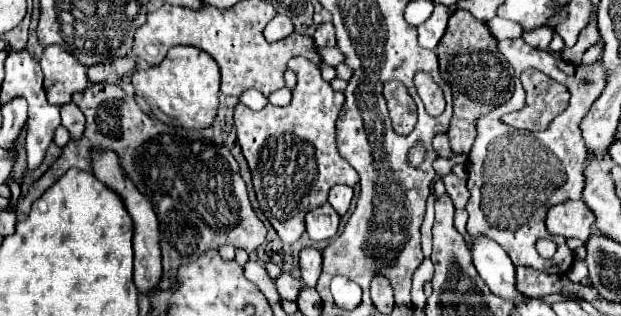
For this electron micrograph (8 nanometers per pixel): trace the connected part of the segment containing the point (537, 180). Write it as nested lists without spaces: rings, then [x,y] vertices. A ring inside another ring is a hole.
[[[523,38],[515,40],[501,40],[497,44],[499,52],[507,58],[511,66],[515,66],[515,92],[513,98],[489,112],[487,116],[481,116],[477,124],[477,140],[471,148],[469,160],[465,168],[469,170],[467,188],[471,192],[471,200],[467,204],[467,232],[475,236],[485,236],[495,240],[513,260],[515,266],[531,266],[545,274],[567,274],[567,270],[573,264],[573,252],[567,248],[565,238],[551,236],[545,228],[545,212],[549,206],[561,202],[561,200],[579,200],[581,190],[585,184],[583,178],[583,162],[589,158],[589,152],[583,144],[579,122],[589,112],[589,106],[597,100],[601,94],[601,88],[605,86],[605,70],[601,68],[601,62],[595,62],[591,66],[573,66],[569,62],[555,60],[551,54],[537,50],[529,44],[525,44]],[[525,68],[537,68],[555,82],[561,82],[567,86],[571,100],[563,114],[555,116],[547,130],[543,132],[529,132],[529,130],[517,130],[501,122],[503,114],[517,112],[525,104],[523,86],[519,82],[519,76]],[[537,238],[551,238],[557,242],[557,252],[553,258],[545,260],[535,250]]]

